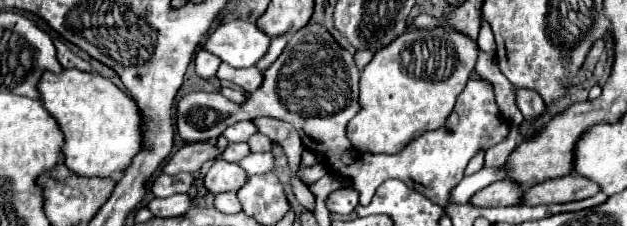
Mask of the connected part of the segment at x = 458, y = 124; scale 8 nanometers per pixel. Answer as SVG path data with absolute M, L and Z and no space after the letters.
M309 23L291 35L285 51L265 71L263 85L245 103L231 103L221 93L185 95L177 107L177 131L187 143L213 141L239 121L273 117L291 123L303 139L303 147L323 155L329 173L349 179L361 193L361 205L371 203L383 181L401 179L437 205L447 207L451 203L451 189L463 179L463 171L475 153L501 143L511 131L511 125L495 103L493 85L487 83L489 87L481 91L481 83L483 79L469 79L447 123L437 131L417 137L401 153L361 153L347 139L347 123L359 113L359 69L355 55L343 49L323 25Z

